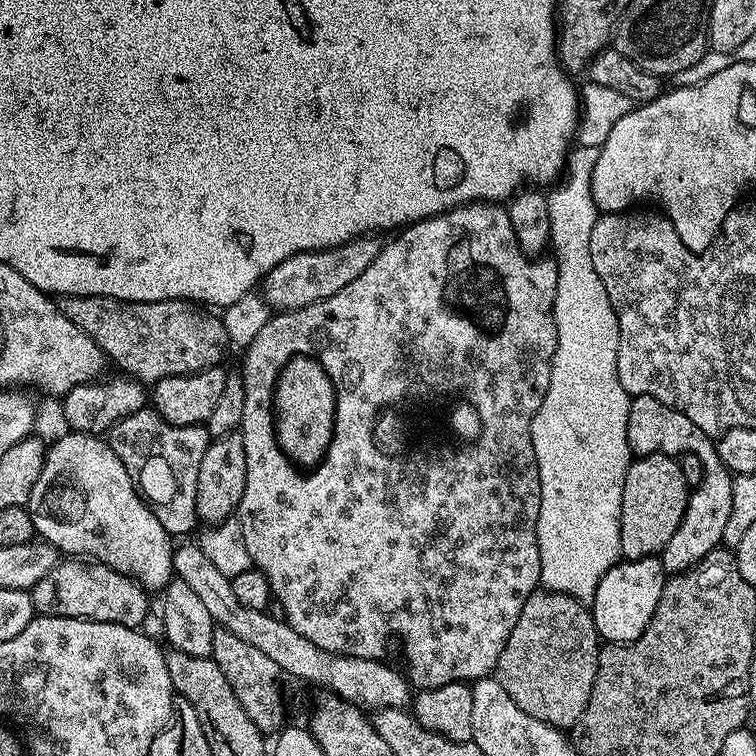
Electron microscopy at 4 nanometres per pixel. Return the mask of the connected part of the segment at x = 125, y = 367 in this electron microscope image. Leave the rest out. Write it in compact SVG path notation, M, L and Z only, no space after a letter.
M66 296L59 301L60 312L82 330L102 349L105 357L117 364L121 373L141 382L155 382L167 376L194 374L217 367L230 345L226 338L223 319L203 316L199 307L183 300L159 300L158 302L130 302L115 300L109 296Z

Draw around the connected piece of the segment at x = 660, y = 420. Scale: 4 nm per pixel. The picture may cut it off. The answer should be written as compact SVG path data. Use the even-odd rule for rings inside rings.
M634 396L631 397L631 401L630 414L626 418L626 442L633 457L666 454L679 458L689 452L700 460L702 472L712 472L712 480L715 481L716 476L720 476L724 484L732 481L733 473L720 461L713 437L698 430L698 426L694 426L694 422L686 418L686 414L658 402L658 398L653 396Z

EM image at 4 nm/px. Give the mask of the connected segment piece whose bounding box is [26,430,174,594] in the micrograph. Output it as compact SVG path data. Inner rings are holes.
M71 430L65 433L65 436L47 445L42 474L38 474L38 482L34 482L34 490L26 505L32 524L36 527L36 536L61 553L69 552L72 555L69 557L87 558L97 564L104 564L135 580L149 593L159 593L174 578L173 537L168 535L162 522L158 522L107 439Z

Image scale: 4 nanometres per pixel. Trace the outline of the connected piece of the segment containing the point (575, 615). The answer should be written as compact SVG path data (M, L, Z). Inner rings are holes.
M537 590L526 598L526 606L522 606L502 654L498 654L494 679L530 718L571 730L590 702L601 647L587 603L561 592Z

